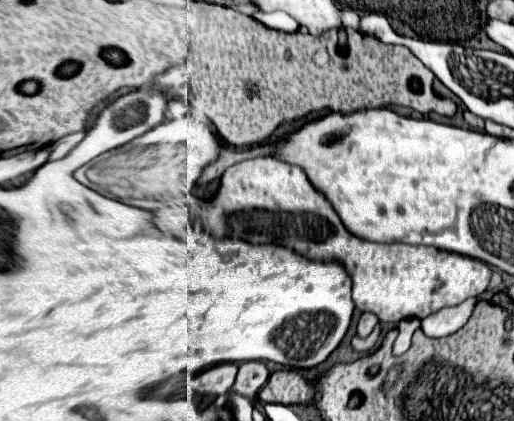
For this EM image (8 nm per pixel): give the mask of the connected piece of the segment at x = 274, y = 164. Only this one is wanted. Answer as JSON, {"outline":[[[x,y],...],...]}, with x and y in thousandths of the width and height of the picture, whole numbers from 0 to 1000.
{"outline":[[[531,371],[453,390],[430,418],[426,461],[411,480],[387,475],[387,485],[395,542],[422,565],[449,561],[492,580],[547,575],[605,618],[660,618],[687,660],[695,736],[726,741],[741,765],[831,755],[858,732],[932,703],[955,660],[955,637],[912,608],[839,584],[737,580],[695,565],[667,537],[644,480],[605,437],[586,394]]]}

